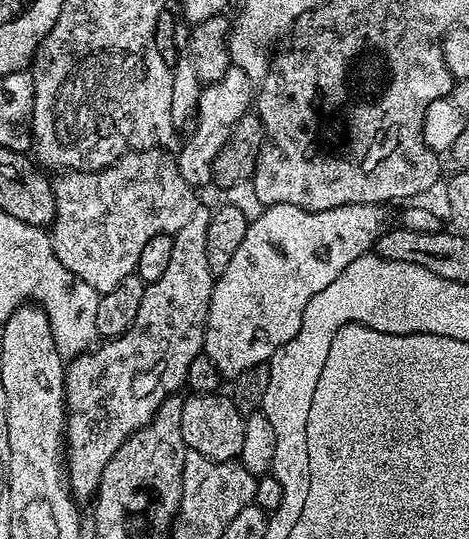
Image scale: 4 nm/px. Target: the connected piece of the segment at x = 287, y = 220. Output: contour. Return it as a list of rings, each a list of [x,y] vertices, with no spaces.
[[[354,203],[324,211],[306,211],[297,205],[264,207],[256,219],[248,222],[245,238],[237,245],[237,253],[233,253],[225,273],[216,278],[211,294],[202,352],[209,357],[214,370],[220,376],[234,377],[245,373],[245,369],[253,369],[253,365],[276,358],[279,350],[297,337],[297,329],[302,328],[301,321],[311,306],[311,298],[337,281],[357,257],[374,248],[388,226],[387,210],[386,206],[377,203]]]

